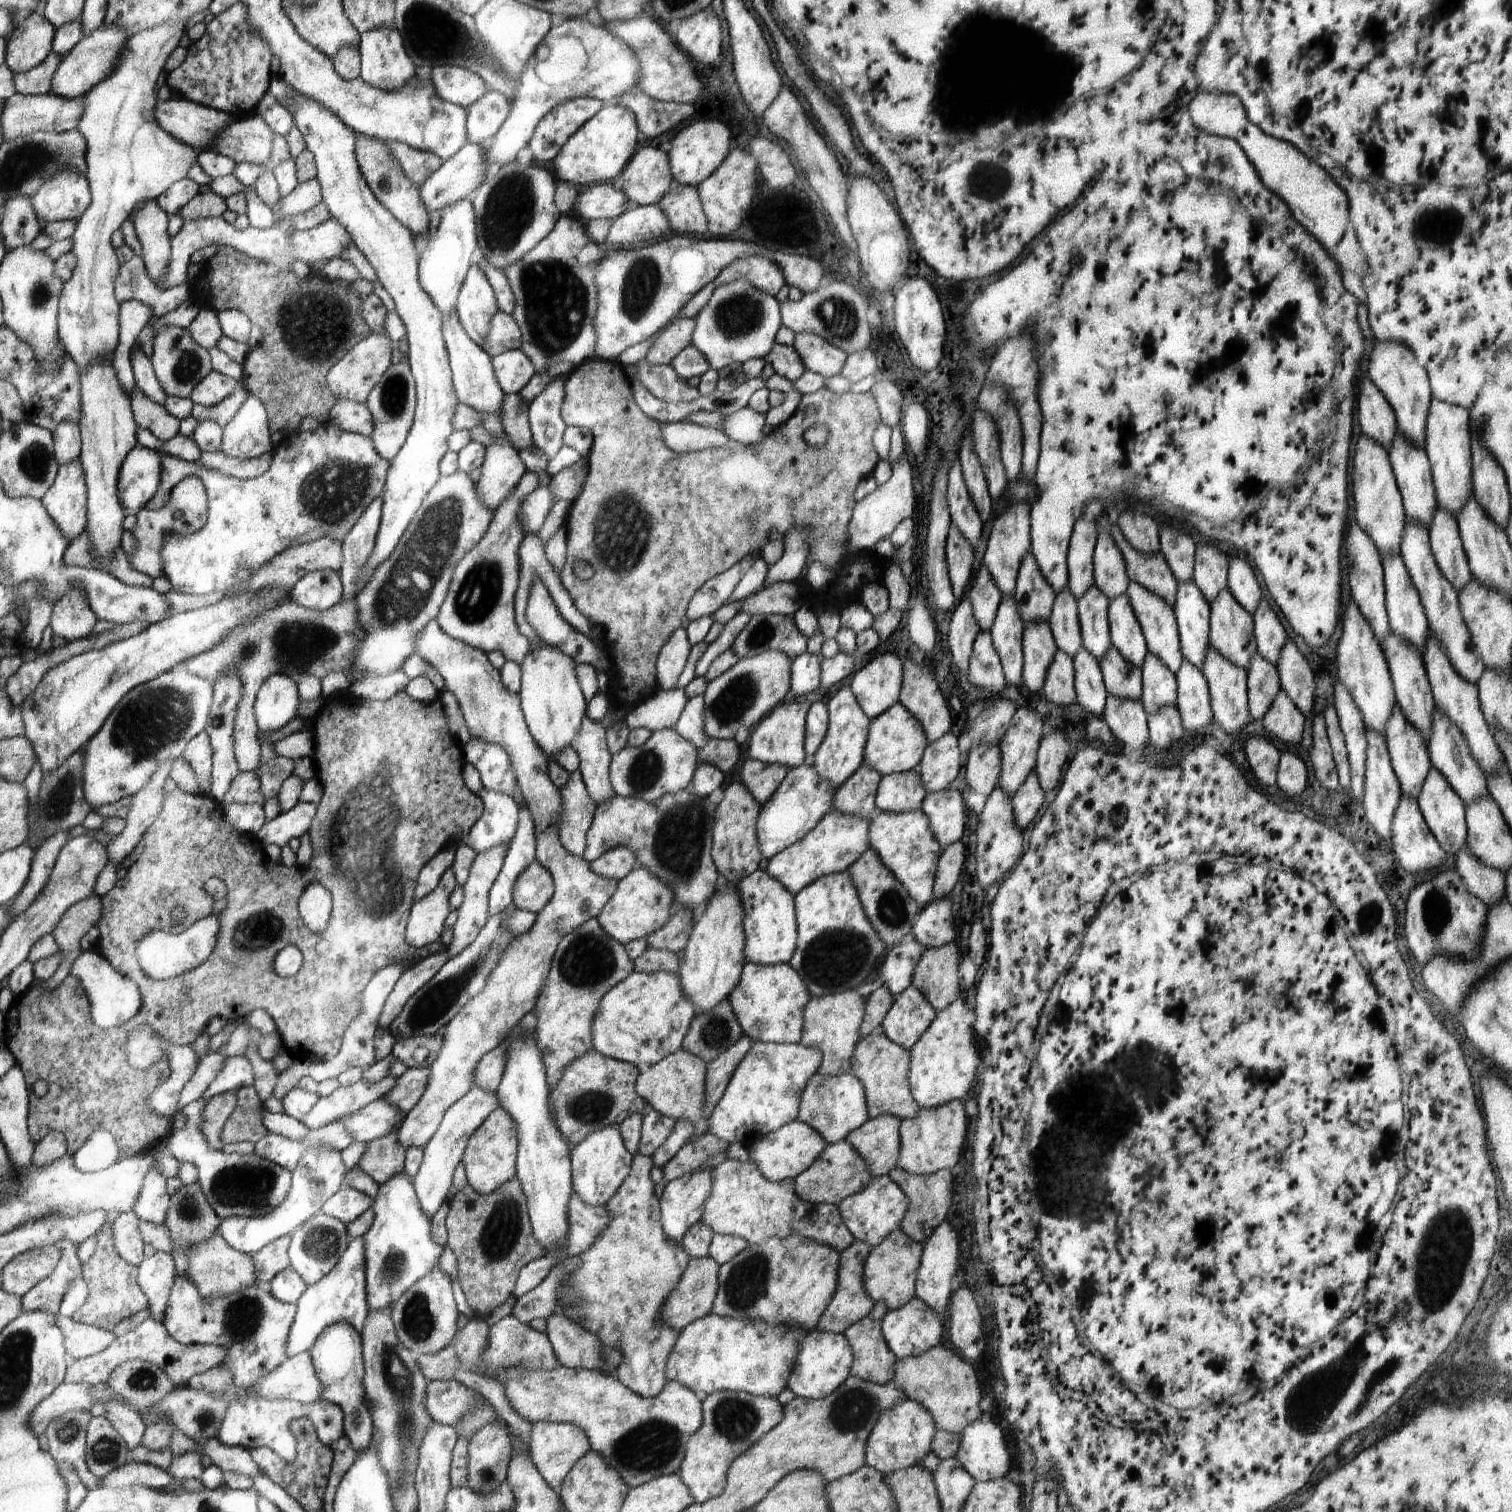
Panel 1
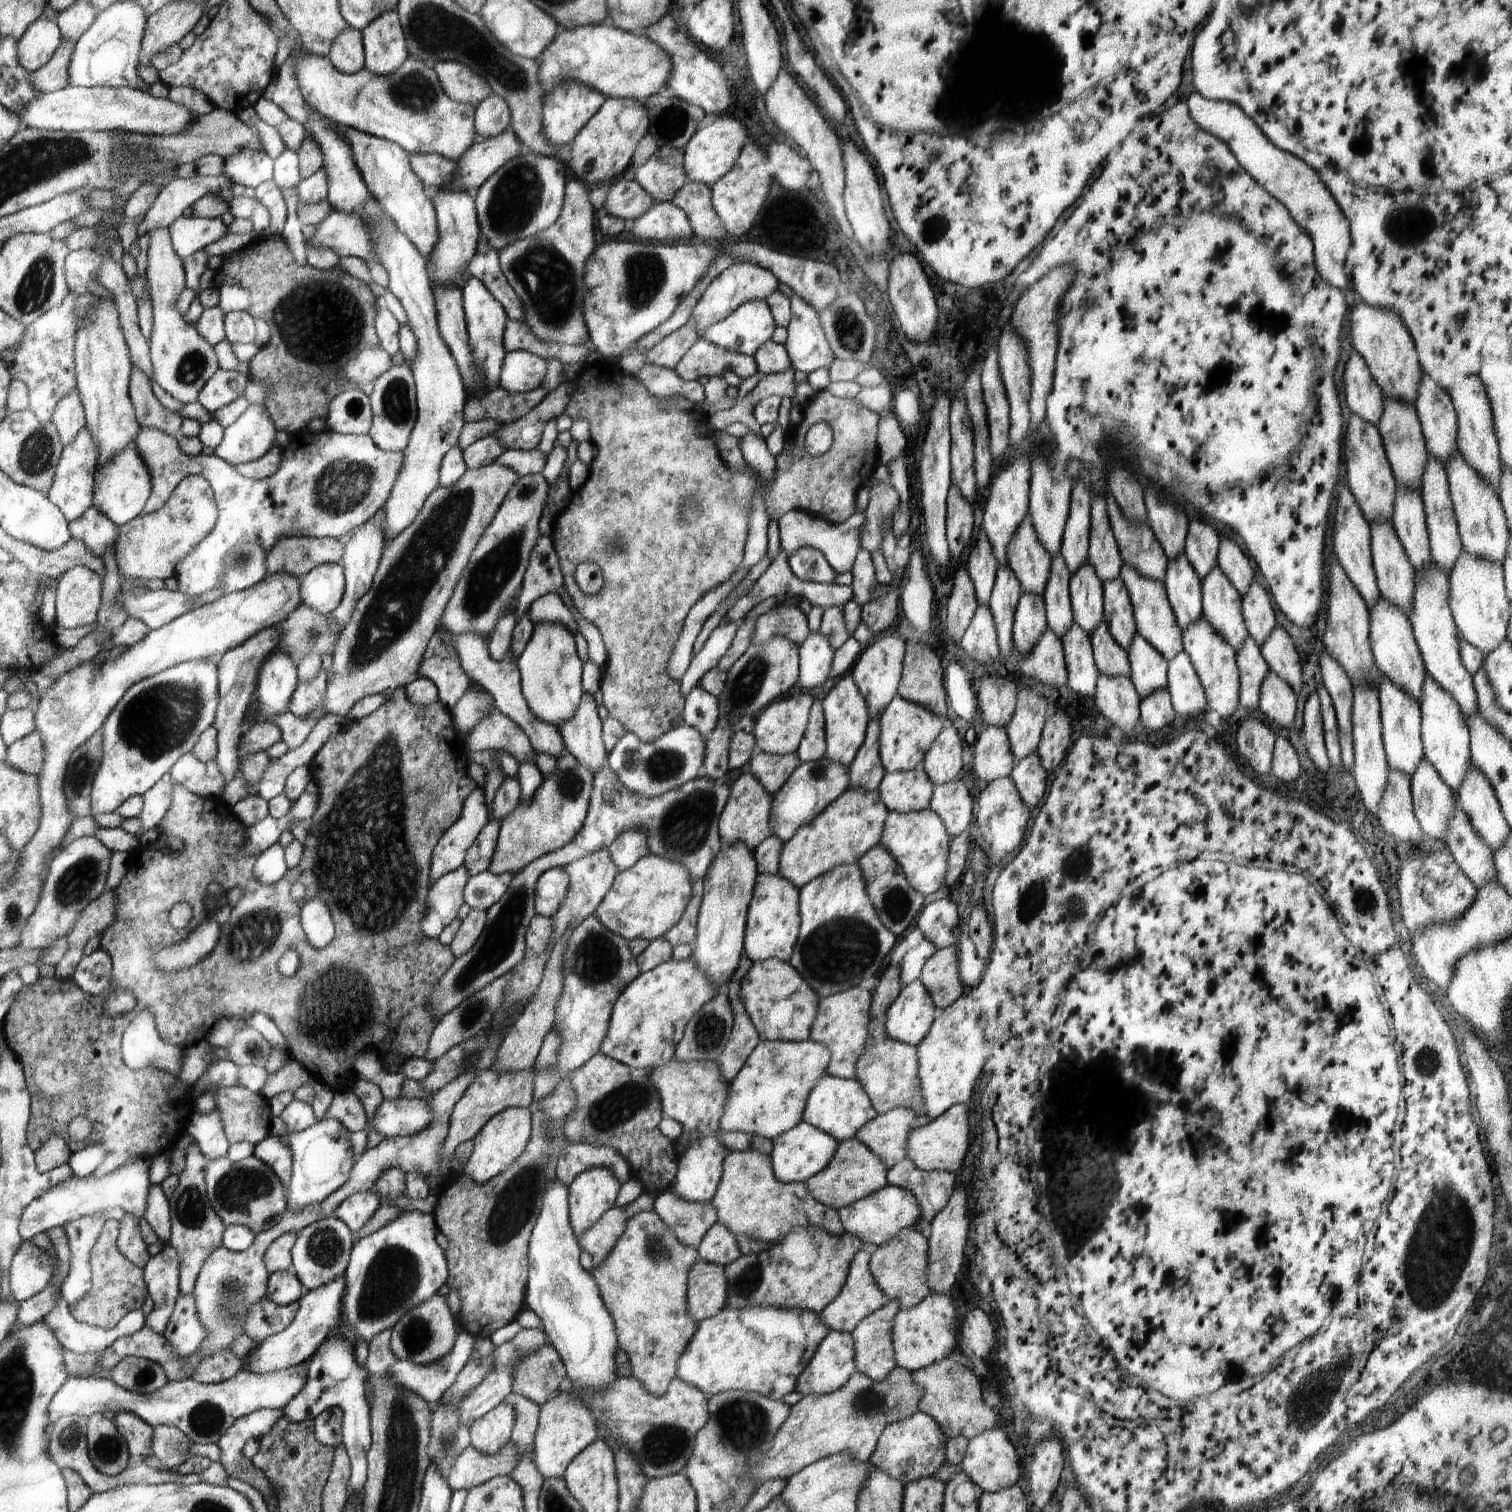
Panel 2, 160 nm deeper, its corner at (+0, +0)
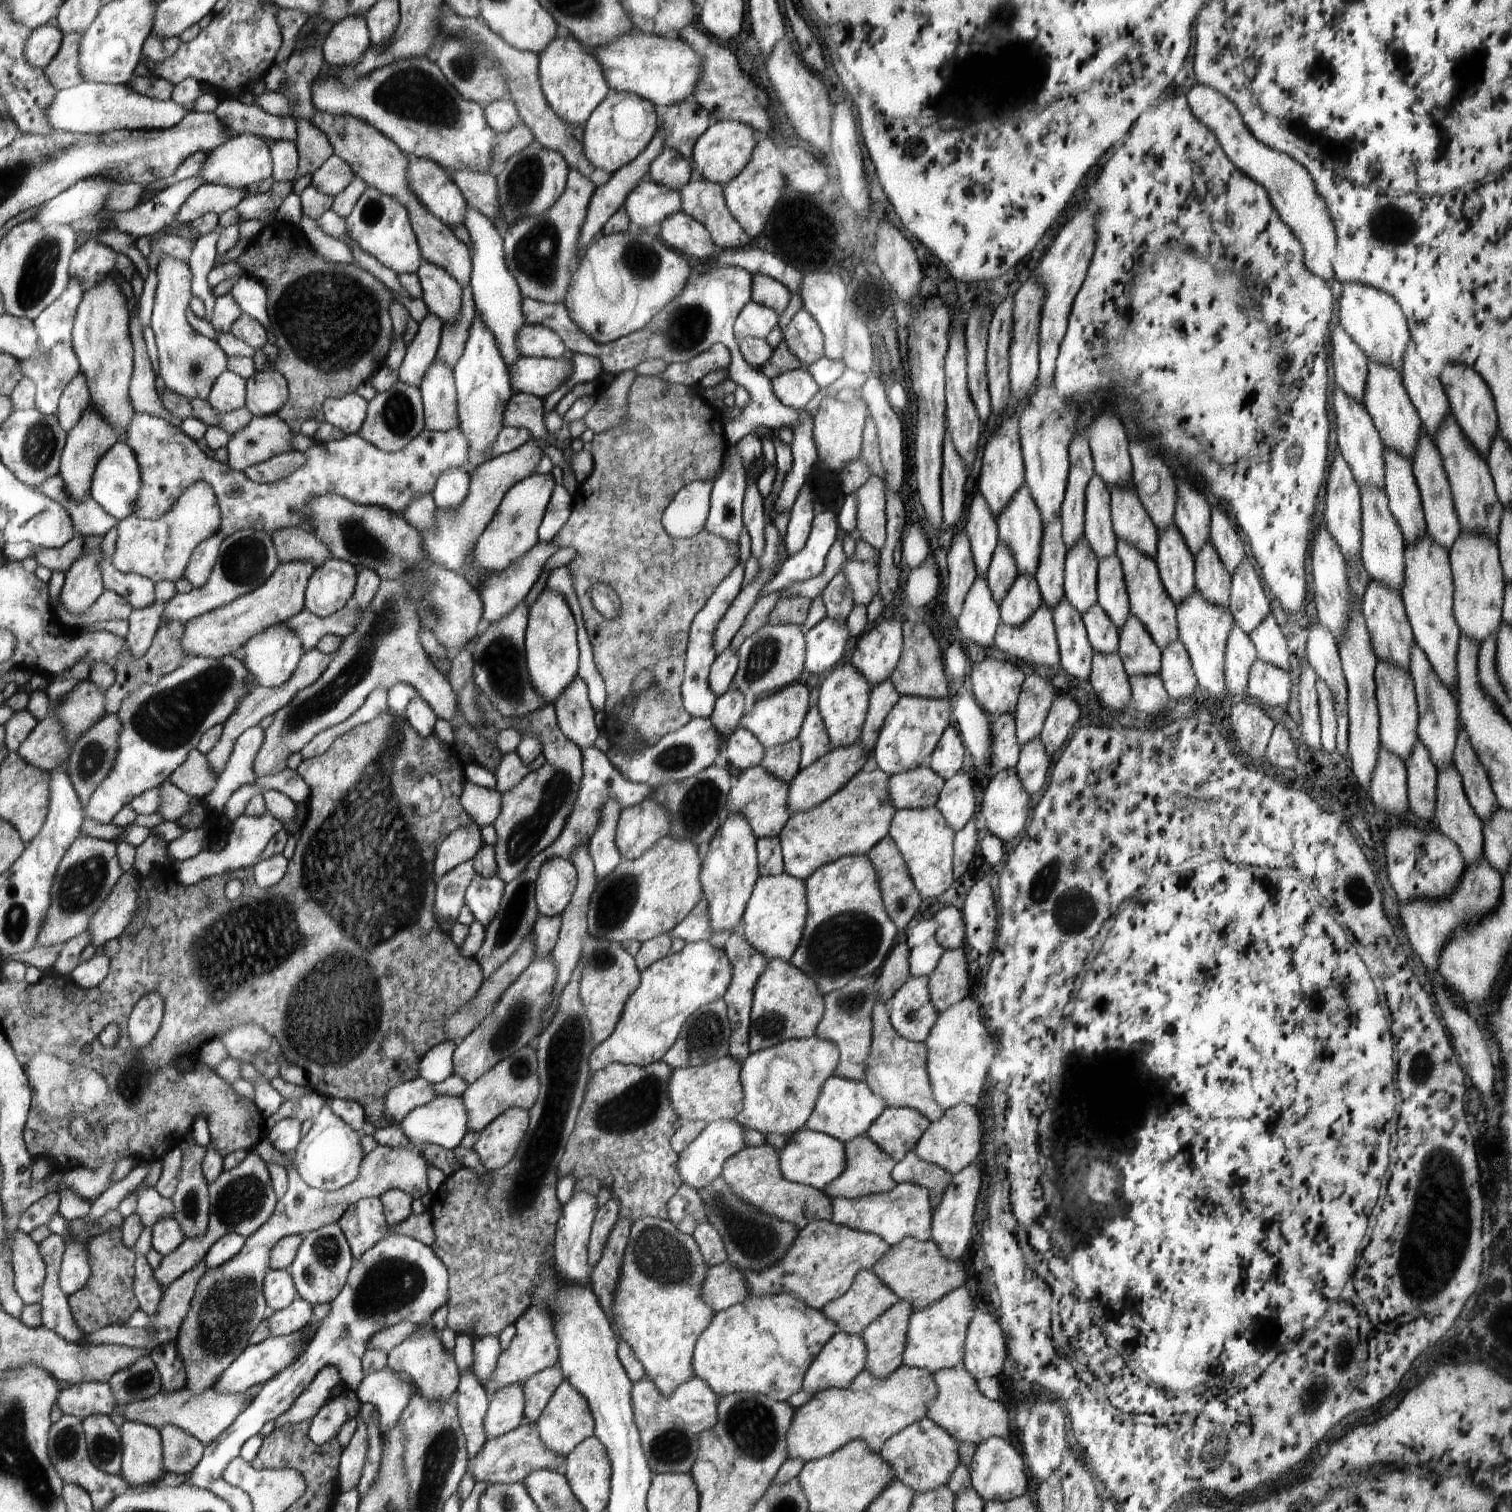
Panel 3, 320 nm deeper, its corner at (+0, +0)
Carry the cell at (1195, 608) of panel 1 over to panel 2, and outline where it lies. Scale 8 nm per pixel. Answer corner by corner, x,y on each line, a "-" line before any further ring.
1184,553
1167,562
1163,585
1178,626
1184,630
1203,611
1201,578

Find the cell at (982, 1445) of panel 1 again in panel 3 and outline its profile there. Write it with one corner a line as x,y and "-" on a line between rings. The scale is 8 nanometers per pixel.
992,1437
977,1445
972,1464
968,1467
971,1473
972,1487
988,1501
1009,1501
1021,1497
1028,1488
1025,1459
1016,1451
1009,1441

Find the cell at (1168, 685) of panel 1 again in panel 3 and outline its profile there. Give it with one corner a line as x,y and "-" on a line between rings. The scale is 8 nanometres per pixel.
1132,613
1119,630
1117,653
1129,677
1134,675
1158,675
1161,667
1161,648
1152,640
1145,625

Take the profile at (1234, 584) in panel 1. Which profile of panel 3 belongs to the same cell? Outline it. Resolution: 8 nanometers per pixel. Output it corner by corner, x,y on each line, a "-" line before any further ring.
1218,505
1211,507
1209,540
1214,545
1222,564
1232,575
1246,554
1240,535
1236,533
1230,516

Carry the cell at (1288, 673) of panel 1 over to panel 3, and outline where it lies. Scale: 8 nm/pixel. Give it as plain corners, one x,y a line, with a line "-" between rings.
1272,613
1265,616
1249,637
1256,647
1258,659
1289,672
1290,651

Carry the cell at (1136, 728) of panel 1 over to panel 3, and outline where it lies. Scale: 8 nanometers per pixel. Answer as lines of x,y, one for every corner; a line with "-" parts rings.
1117,652
1111,655
1093,654
1087,684
1112,710
1123,710
1132,705
1129,676

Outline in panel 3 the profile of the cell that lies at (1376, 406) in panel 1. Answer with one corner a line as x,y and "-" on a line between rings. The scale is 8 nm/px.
1339,322
1329,335
1332,344
1332,362
1335,368
1335,384
1348,396
1354,397
1363,404
1369,358
1346,334

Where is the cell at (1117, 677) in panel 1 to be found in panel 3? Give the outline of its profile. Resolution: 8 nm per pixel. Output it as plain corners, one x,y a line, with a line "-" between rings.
1096,603
1081,615
1094,652
1105,655
1116,653
1119,647
1119,632
1104,609

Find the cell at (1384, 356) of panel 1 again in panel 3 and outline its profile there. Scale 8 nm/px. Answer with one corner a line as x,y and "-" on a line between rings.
1344,283
1343,292
1336,302
1338,312
1336,319
1346,331
1346,334
1356,342
1360,350
1369,358
1402,370
1402,361
1411,341
1407,320
1398,301
1387,292
1362,283

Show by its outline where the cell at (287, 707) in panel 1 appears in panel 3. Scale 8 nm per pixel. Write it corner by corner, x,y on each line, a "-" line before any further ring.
274,623
268,629
249,638
238,650
238,656
245,663
256,684
278,688
292,676
304,652
301,640
294,630
289,629
286,623

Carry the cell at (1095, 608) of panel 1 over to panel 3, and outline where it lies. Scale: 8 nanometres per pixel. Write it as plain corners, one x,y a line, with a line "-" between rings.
1084,536
1067,550
1064,561
1064,596
1080,614
1097,603
1098,563
1096,553

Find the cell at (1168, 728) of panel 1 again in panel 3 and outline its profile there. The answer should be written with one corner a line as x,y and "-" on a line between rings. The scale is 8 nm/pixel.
1145,674
1129,677
1132,706
1140,712
1155,715
1169,701
1160,675

